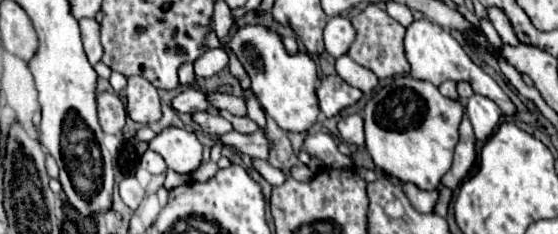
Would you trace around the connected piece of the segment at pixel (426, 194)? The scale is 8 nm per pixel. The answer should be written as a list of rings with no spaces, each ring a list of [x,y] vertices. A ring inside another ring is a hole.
[[[403,183],[403,191],[419,213],[431,213],[439,197],[439,191],[419,191],[413,183]]]

